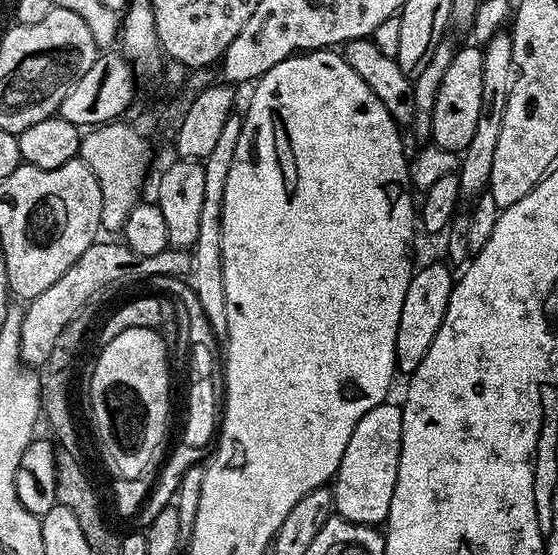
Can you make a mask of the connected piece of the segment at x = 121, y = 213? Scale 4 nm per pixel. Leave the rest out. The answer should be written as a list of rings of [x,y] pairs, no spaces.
[[[109,122],[83,133],[79,159],[90,166],[102,190],[100,227],[106,233],[119,233],[130,210],[141,199],[145,179],[150,169],[150,152],[144,140],[125,122]]]

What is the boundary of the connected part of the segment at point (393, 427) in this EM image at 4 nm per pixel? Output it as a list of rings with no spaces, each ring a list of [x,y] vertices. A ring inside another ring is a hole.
[[[385,402],[374,406],[354,426],[354,434],[350,434],[350,442],[346,442],[346,454],[342,454],[342,462],[334,477],[335,511],[350,522],[380,526],[390,514],[390,498],[394,498],[394,486],[398,482],[398,462],[402,454],[402,408],[399,403]]]

